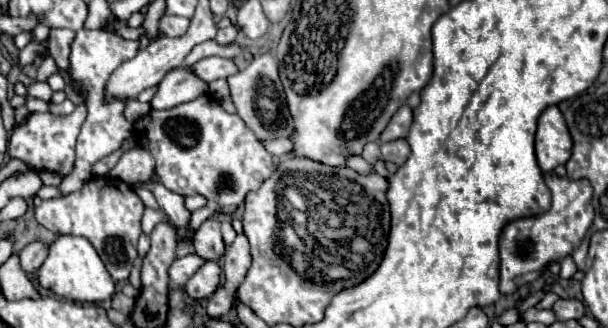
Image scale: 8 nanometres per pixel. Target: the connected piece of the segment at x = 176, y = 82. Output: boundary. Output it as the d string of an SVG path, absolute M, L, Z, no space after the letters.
M176 67L170 73L166 73L166 77L160 81L158 85L158 93L152 99L152 109L170 109L172 105L180 105L186 101L192 101L200 95L208 93L208 83L202 81L190 67Z

